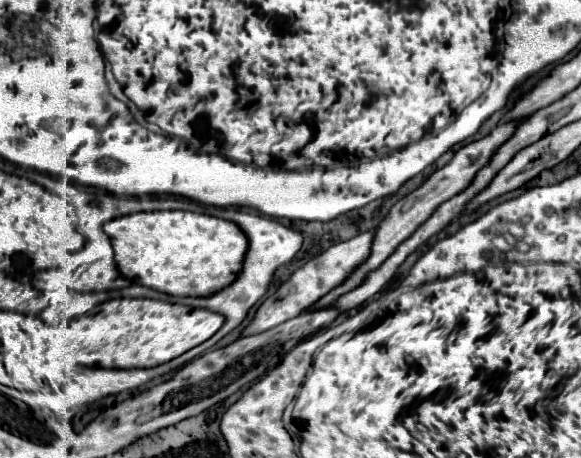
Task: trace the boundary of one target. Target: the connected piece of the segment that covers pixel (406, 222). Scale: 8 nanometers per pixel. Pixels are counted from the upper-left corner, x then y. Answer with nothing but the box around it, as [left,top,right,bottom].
[310,120,524,310]

